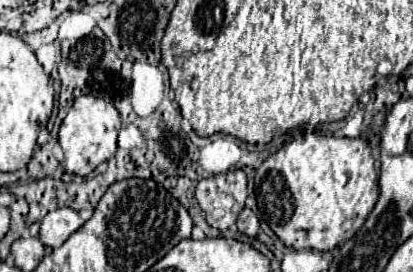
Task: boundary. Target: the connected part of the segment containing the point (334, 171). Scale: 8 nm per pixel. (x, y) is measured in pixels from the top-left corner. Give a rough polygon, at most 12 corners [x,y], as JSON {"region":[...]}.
{"region":[[302,136],[256,170],[292,248],[348,242],[378,200],[364,138]]}

